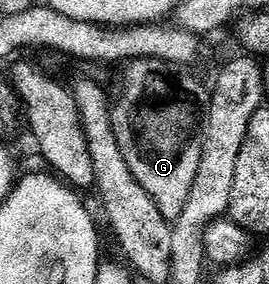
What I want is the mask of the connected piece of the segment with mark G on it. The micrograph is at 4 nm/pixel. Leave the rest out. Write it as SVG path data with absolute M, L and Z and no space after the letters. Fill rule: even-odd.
M145 57L129 62L125 69L122 81L126 84L126 90L118 102L113 102L110 114L116 143L120 147L120 155L124 155L124 163L128 163L128 171L136 175L136 183L152 195L152 203L160 207L160 215L173 223L184 211L184 203L188 203L188 194L192 192L192 183L196 180L196 171L200 171L202 126L212 104L212 93L190 74L193 72L160 59Z

